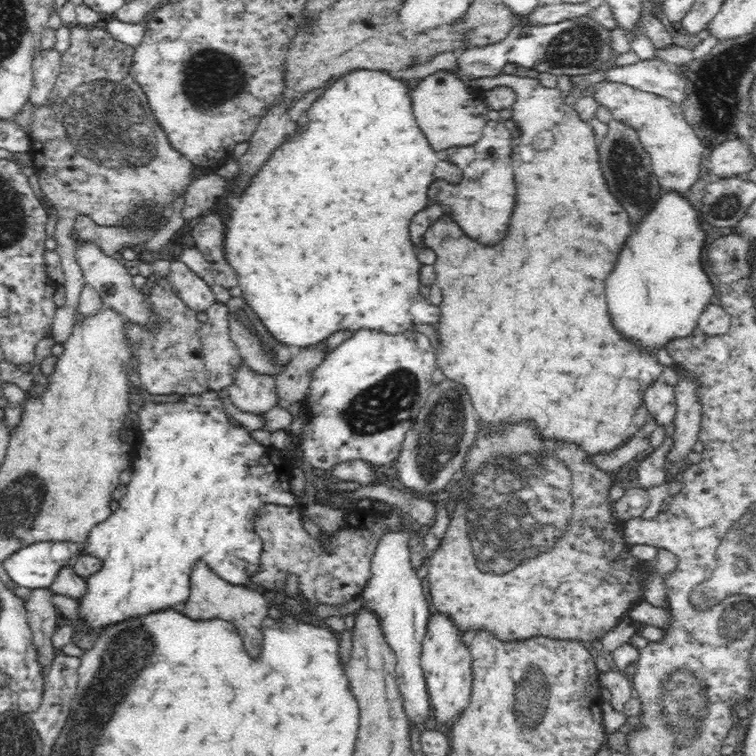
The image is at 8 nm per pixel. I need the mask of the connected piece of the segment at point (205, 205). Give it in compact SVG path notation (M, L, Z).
M211 172L195 178L185 190L182 216L188 221L213 210L225 196L226 180L223 176Z

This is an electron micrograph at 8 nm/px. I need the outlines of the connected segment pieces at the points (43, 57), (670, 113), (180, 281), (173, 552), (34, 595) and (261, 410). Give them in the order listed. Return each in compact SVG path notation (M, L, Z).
M41 49L41 53L34 60L32 66L32 90L29 100L33 106L42 106L46 103L61 73L62 53L51 49Z
M608 80L598 82L594 87L592 97L600 105L608 107L613 118L632 125L638 131L638 138L646 152L650 153L653 172L658 176L658 182L664 186L664 190L683 193L692 184L696 184L696 180L700 178L704 144L686 124L680 105L672 104L663 96Z
M181 261L170 264L167 276L177 296L193 311L204 312L216 303L210 286Z
M208 390L197 395L183 395L180 400L172 402L154 403L154 401L146 401L140 405L140 410L136 412L138 416L137 424L139 424L141 432L141 444L138 446L139 450L135 450L132 456L132 477L127 484L126 494L119 501L119 508L117 511L106 518L104 522L100 522L94 526L90 531L88 540L82 546L83 554L98 558L102 562L102 568L98 572L94 572L86 577L88 590L82 598L76 598L80 602L80 610L78 615L80 619L84 619L86 623L86 634L72 634L71 641L78 646L88 650L93 642L97 639L99 632L107 626L116 625L119 622L128 620L132 617L141 617L142 615L160 610L160 608L180 608L185 600L189 597L190 590L188 590L188 574L192 572L192 566L196 560L204 560L218 576L224 578L226 582L236 585L249 585L249 581L253 575L260 570L260 554L262 554L262 541L255 531L255 519L262 506L266 504L278 504L279 506L293 507L297 503L297 496L290 491L287 484L286 477L289 476L293 465L281 458L278 450L271 447L265 447L258 443L250 435L251 431L246 429L243 425L233 424L230 419L231 416L226 413L224 404L216 391Z
M50 588L31 589L30 598L25 601L33 643L37 652L37 661L42 670L47 670L52 660L59 653L52 643L56 631L58 610L52 602Z
M240 363L228 390L229 398L242 412L264 414L276 406L276 381L268 374L258 374L246 363Z

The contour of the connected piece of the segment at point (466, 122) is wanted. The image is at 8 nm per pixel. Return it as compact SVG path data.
M436 71L422 79L409 93L416 121L435 151L443 153L450 147L473 145L480 140L483 127L490 121L482 90L466 88L452 71Z

